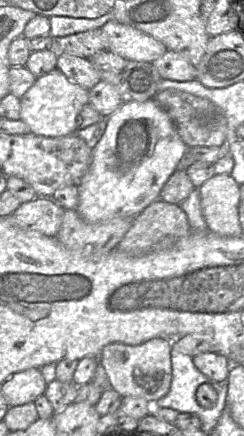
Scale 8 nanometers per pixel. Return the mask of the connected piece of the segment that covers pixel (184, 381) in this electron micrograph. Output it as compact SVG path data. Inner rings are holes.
M172 344L171 350L172 364L172 381L169 392L154 404L159 407L172 408L178 412L187 411L189 390L193 386L193 380L203 380L203 383L213 381L204 375L193 363L190 355L179 352L174 349Z

